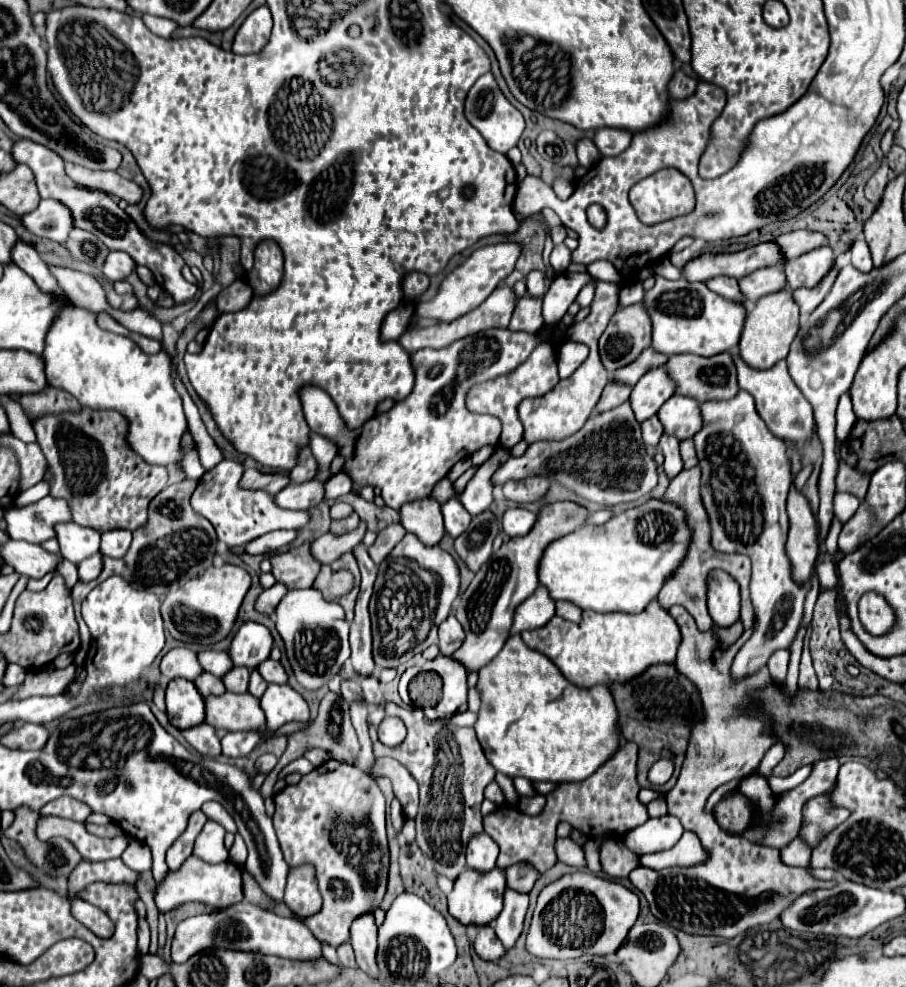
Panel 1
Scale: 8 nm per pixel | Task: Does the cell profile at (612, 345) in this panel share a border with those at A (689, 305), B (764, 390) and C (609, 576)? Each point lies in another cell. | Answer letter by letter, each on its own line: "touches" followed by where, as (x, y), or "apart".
A: touches (650, 321)
B: apart
C: apart

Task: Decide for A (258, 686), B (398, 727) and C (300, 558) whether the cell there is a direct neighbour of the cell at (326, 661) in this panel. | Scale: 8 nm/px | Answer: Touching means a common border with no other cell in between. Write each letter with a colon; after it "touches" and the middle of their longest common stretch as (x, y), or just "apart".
A: apart
B: apart
C: touches (300, 588)

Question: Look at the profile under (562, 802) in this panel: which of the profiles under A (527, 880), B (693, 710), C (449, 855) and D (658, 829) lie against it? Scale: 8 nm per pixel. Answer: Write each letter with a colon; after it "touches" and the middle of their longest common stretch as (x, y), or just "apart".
A: touches (525, 862)
B: touches (636, 760)
C: touches (482, 824)
D: touches (635, 827)

